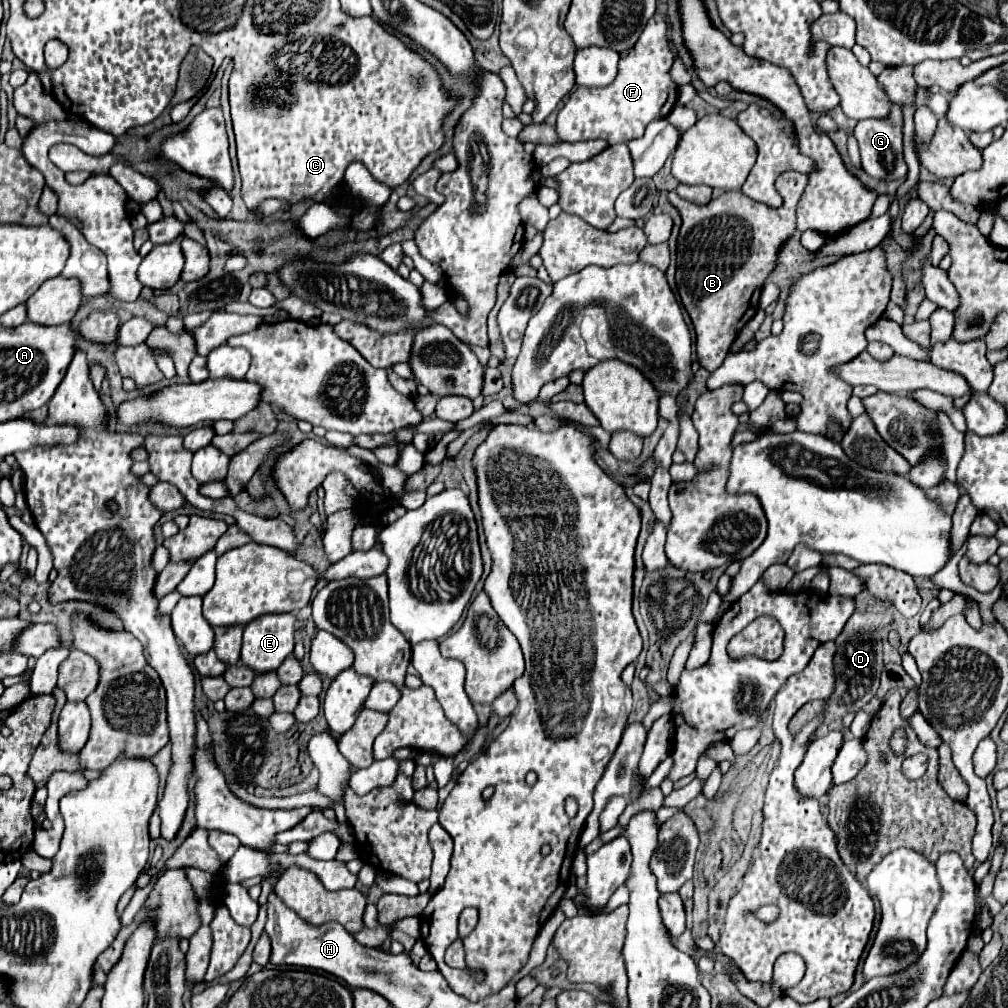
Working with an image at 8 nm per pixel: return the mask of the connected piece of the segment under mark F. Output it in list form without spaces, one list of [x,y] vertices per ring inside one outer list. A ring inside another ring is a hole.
[[[656,13],[648,25],[644,27],[638,43],[622,55],[618,63],[618,75],[612,81],[612,85],[602,88],[576,87],[568,99],[568,103],[560,109],[558,113],[558,137],[562,141],[588,141],[588,139],[606,139],[610,145],[622,143],[622,141],[632,141],[642,137],[646,125],[650,121],[668,117],[668,113],[674,109],[678,101],[678,85],[670,77],[670,67],[674,63],[674,53],[668,43],[668,21],[664,13]]]

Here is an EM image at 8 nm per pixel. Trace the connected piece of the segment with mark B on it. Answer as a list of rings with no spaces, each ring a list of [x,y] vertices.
[[[798,171],[782,173],[776,179],[776,189],[784,205],[778,209],[756,203],[742,191],[726,191],[706,205],[690,203],[674,191],[668,195],[682,215],[676,285],[696,331],[698,363],[708,373],[722,365],[734,337],[756,315],[762,285],[778,265],[778,251],[796,231],[796,205],[806,185],[808,175]]]

